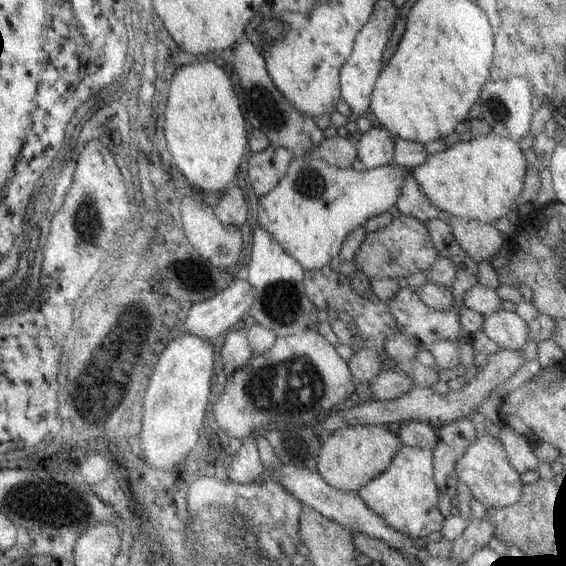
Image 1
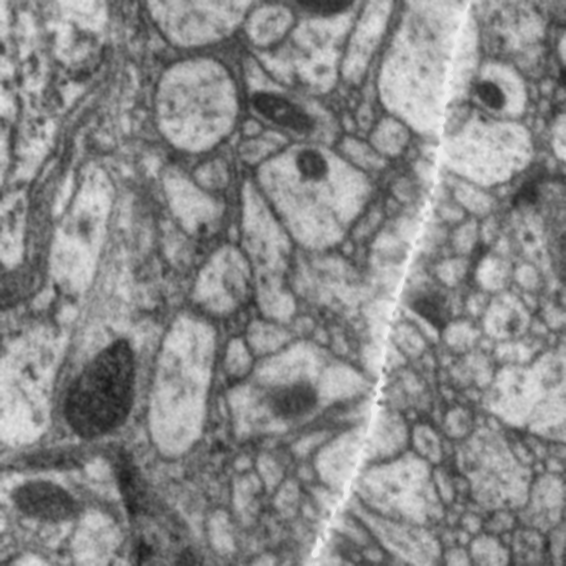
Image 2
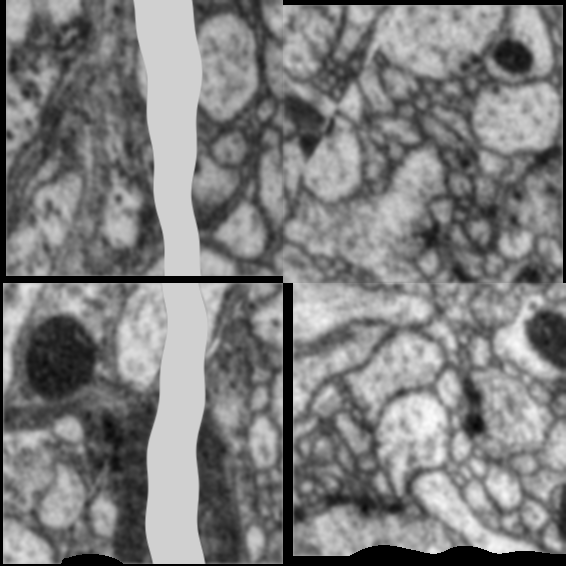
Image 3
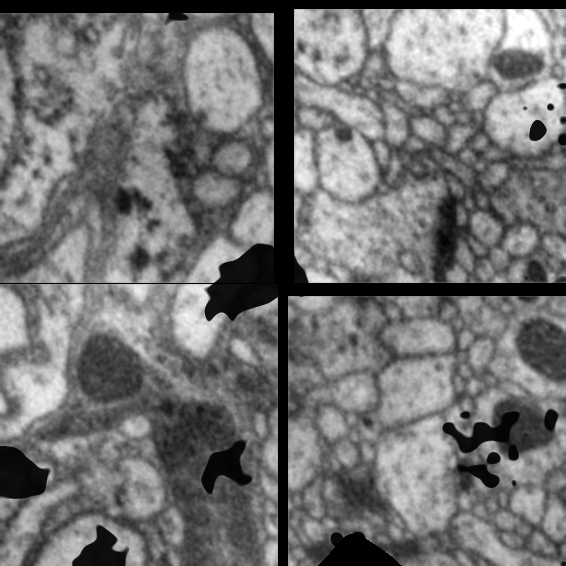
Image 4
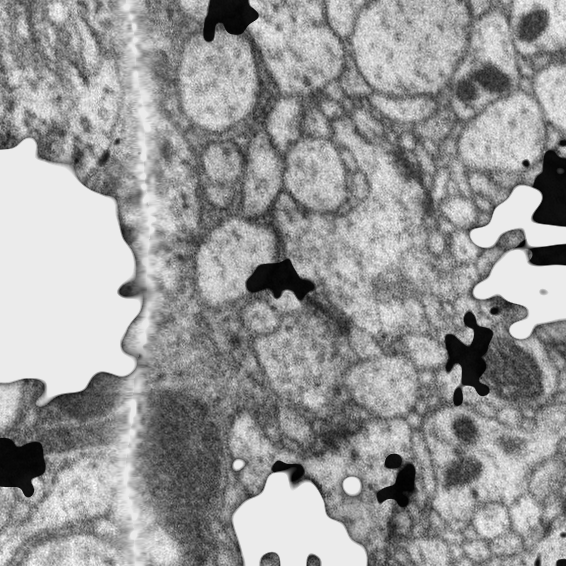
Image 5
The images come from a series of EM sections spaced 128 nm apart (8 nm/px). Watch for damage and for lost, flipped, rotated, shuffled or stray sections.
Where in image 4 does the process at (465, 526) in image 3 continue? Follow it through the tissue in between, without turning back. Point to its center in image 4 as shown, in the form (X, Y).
(472, 534)

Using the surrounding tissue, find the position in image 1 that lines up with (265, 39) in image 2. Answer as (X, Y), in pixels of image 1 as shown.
(269, 44)

